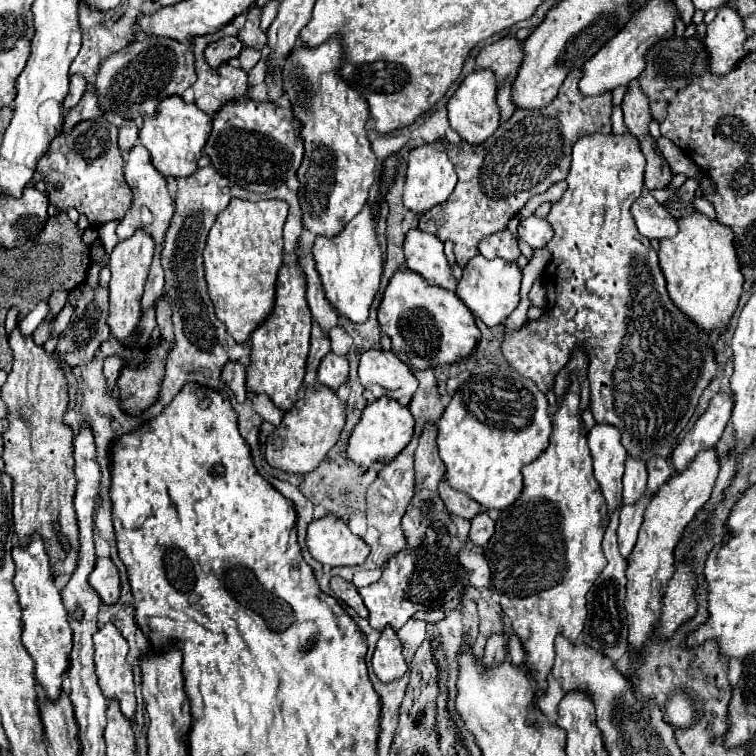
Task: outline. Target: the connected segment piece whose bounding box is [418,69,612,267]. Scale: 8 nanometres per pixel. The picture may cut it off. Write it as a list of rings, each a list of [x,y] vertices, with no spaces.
[[[582,69],[570,71],[564,79],[556,99],[540,111],[516,107],[510,119],[502,121],[486,143],[452,145],[446,141],[446,151],[456,167],[458,183],[450,199],[420,217],[420,229],[436,235],[440,241],[454,243],[456,263],[464,267],[478,255],[478,243],[482,237],[496,231],[504,231],[508,221],[526,205],[534,195],[544,193],[556,181],[566,179],[572,145],[590,133],[610,133],[612,93],[596,95],[594,99],[578,91]]]

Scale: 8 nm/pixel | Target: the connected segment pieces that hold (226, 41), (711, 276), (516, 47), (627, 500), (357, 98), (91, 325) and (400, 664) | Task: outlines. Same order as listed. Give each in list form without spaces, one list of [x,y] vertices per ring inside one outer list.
[[[222,37],[204,49],[204,57],[210,67],[220,67],[228,59],[236,57],[240,51],[242,51],[242,43],[238,41],[238,37]]]
[[[702,213],[686,215],[678,221],[680,233],[660,241],[660,267],[666,277],[666,289],[672,303],[704,331],[726,331],[742,295],[744,277],[734,251],[734,233],[730,227],[710,221]]]
[[[506,35],[504,39],[480,49],[476,57],[476,67],[492,69],[498,85],[504,85],[516,79],[522,59],[524,59],[522,41],[518,41],[514,35]]]
[[[628,459],[626,461],[626,471],[624,471],[624,493],[622,493],[622,503],[624,505],[632,505],[636,503],[644,493],[646,493],[646,463],[642,463],[640,459]]]
[[[330,39],[318,47],[304,47],[298,43],[298,49],[290,53],[282,65],[282,77],[284,77],[284,91],[292,101],[292,109],[296,119],[302,123],[302,139],[304,139],[304,161],[296,173],[300,187],[298,187],[298,203],[302,209],[302,225],[314,235],[322,237],[334,237],[338,235],[344,225],[356,217],[362,207],[368,201],[368,191],[374,183],[374,167],[376,167],[376,155],[370,149],[370,141],[366,137],[366,119],[368,105],[364,103],[362,95],[348,87],[340,75],[338,65],[342,59],[342,45],[338,39]]]
[[[82,283],[76,291],[78,291],[76,311],[70,319],[68,329],[64,329],[64,333],[60,335],[58,349],[56,349],[60,353],[60,357],[70,367],[82,367],[82,365],[90,363],[94,359],[94,353],[100,349],[100,345],[110,337],[110,329],[106,325],[106,319],[108,319],[108,289],[102,287],[102,285],[98,285],[94,289],[88,283]]]
[[[386,627],[376,643],[376,651],[372,657],[372,667],[376,677],[382,683],[390,683],[400,679],[406,673],[406,661],[402,655],[402,643],[398,635]]]

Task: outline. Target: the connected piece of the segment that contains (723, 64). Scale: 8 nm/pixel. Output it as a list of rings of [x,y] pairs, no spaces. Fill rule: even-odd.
[[[732,5],[718,9],[716,19],[706,27],[704,47],[710,55],[710,75],[722,77],[730,73],[746,55],[742,43],[746,41],[742,19]]]

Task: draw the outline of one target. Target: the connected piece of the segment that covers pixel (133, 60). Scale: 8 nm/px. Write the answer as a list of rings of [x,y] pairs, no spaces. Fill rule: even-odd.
[[[146,37],[146,39],[136,39],[130,45],[126,45],[126,49],[110,55],[108,59],[104,59],[98,65],[98,73],[96,73],[96,83],[94,83],[94,91],[98,95],[98,107],[104,113],[116,113],[122,119],[142,119],[144,115],[154,115],[154,109],[158,107],[158,103],[170,95],[182,95],[188,87],[192,87],[196,81],[196,71],[194,71],[194,57],[192,57],[192,49],[188,47],[188,43],[180,43],[174,39],[166,39],[166,37]]]

